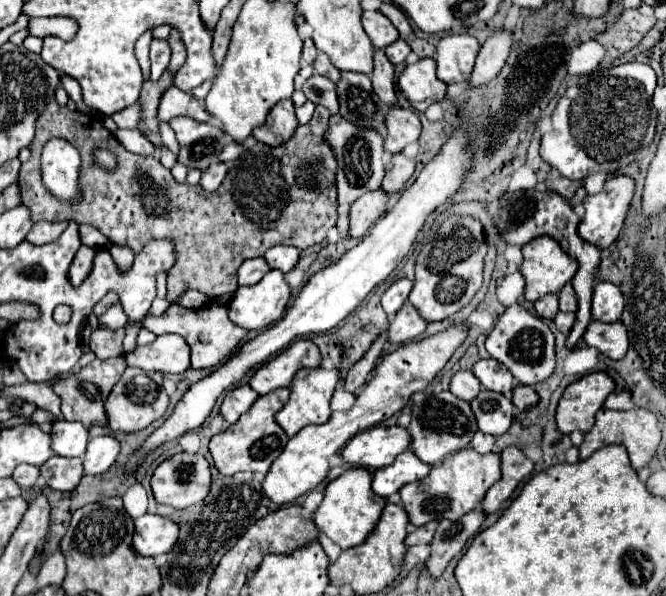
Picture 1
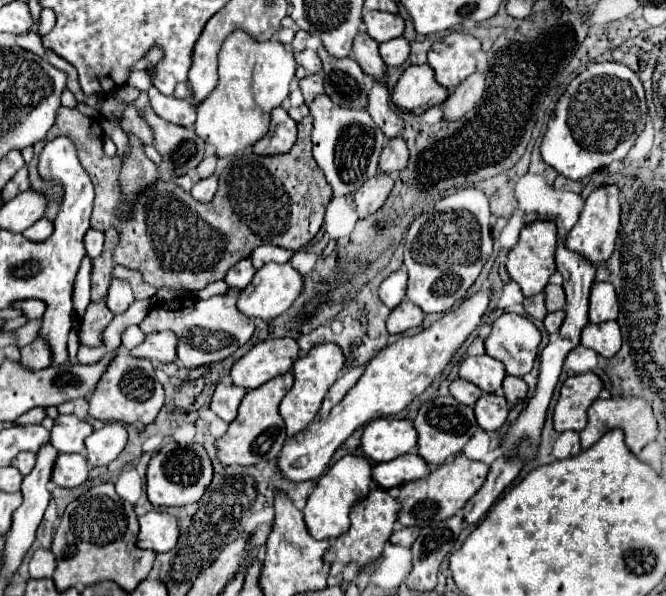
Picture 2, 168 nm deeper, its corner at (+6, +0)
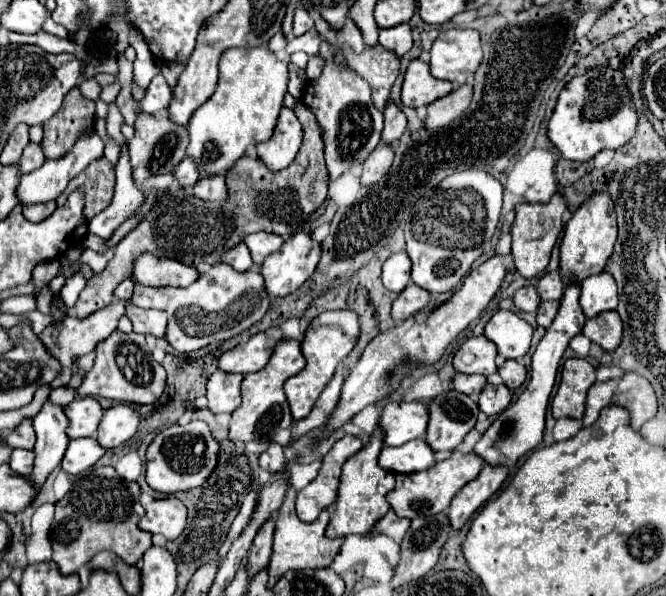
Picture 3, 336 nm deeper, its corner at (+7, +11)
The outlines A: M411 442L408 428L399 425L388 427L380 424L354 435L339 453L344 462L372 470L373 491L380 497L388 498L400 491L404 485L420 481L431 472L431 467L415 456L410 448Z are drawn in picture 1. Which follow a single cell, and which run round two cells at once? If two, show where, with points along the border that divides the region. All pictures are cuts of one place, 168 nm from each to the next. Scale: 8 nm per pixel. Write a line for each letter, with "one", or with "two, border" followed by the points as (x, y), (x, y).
A: two, border (410, 448), (400, 453), (389, 465), (373, 471)

